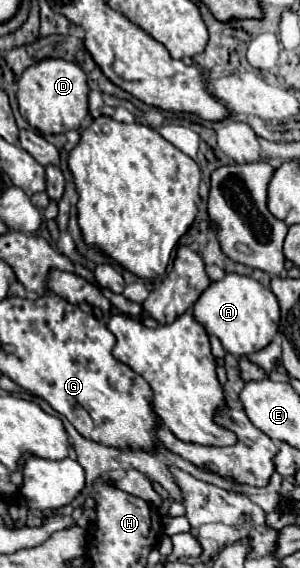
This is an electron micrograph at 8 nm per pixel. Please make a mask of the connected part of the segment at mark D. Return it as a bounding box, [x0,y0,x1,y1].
[16,58,88,134]

